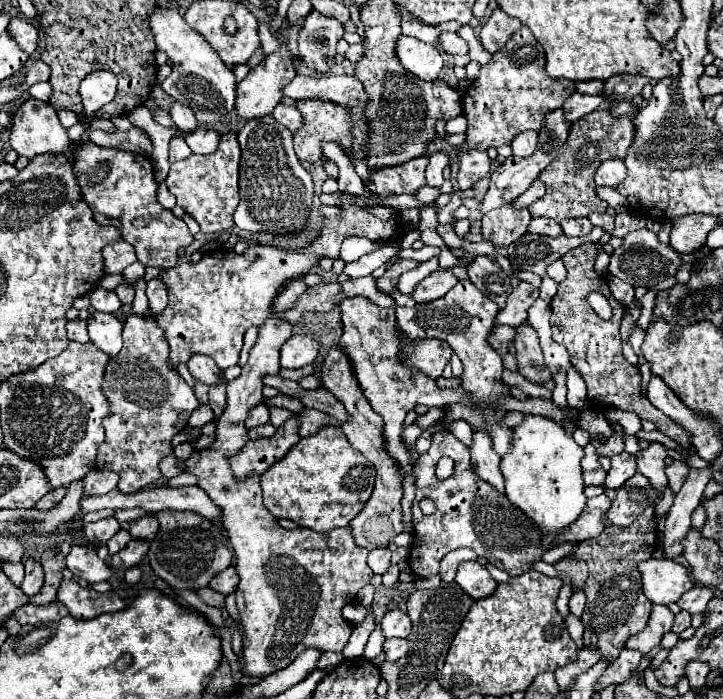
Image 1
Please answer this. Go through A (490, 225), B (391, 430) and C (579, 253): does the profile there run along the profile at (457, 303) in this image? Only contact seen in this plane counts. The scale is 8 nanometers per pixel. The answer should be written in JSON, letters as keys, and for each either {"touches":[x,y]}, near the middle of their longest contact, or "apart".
{"A":"apart","B":{"touches":[466,393]},"C":"apart"}

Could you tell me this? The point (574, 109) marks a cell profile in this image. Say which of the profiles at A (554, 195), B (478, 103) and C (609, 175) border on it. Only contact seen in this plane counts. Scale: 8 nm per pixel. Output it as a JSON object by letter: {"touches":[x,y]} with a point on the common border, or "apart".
{"A":{"touches":[591,111]},"B":{"touches":[567,98]},"C":"apart"}

